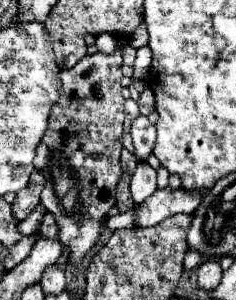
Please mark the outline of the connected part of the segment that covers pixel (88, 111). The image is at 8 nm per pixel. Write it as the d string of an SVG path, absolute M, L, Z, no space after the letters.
M117 39L117 49L111 55L101 51L93 55L85 55L75 67L59 71L59 99L49 113L49 127L37 147L35 155L35 169L45 177L45 189L41 193L41 207L55 217L57 223L57 239L63 243L69 261L79 267L85 255L95 247L103 219L107 217L109 209L115 205L115 187L121 179L121 137L123 137L123 95L121 95L121 63L123 55L121 49L127 45L127 39Z

